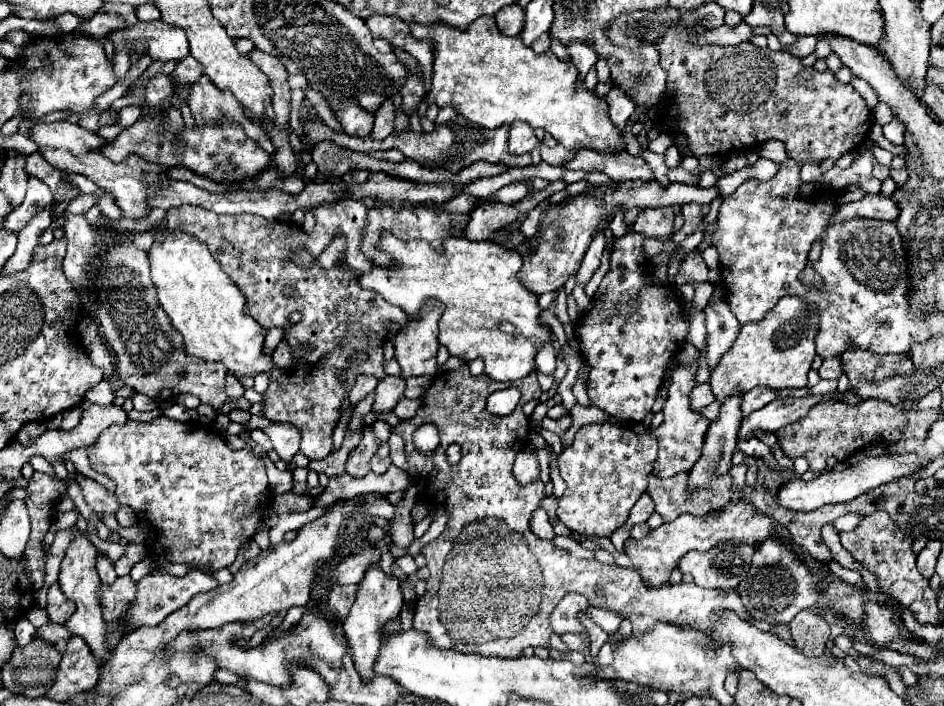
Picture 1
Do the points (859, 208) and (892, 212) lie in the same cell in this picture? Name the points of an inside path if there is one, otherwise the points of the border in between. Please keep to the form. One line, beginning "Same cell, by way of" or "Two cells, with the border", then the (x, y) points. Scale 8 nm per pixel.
Same cell, by way of (871, 205)

